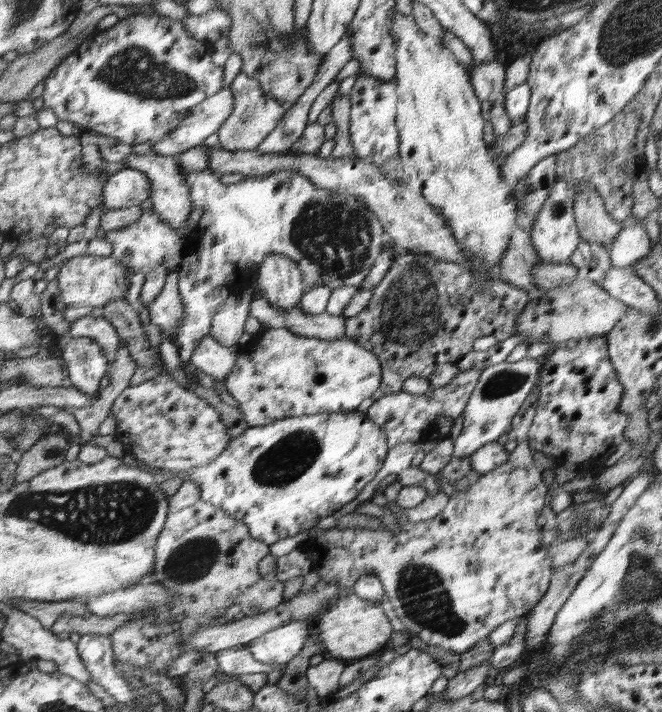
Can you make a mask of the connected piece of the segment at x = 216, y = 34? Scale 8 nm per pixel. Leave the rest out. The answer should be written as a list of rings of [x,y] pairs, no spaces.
[[[216,9],[202,16],[186,14],[186,17],[180,20],[180,24],[185,26],[192,38],[200,42],[211,42],[214,45],[222,36],[226,37],[230,32],[230,16],[226,15],[228,12]]]

